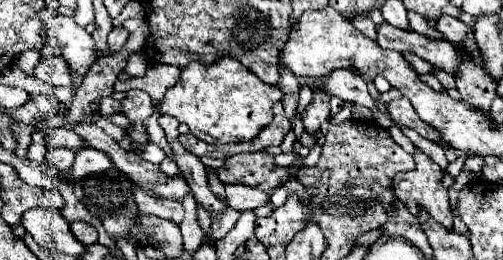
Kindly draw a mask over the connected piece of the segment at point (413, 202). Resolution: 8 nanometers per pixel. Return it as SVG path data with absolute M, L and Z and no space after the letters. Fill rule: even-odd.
M422 150L414 152L416 168L394 176L394 194L416 216L420 210L428 212L442 226L452 226L452 212L448 204L448 190L442 186L442 170Z

